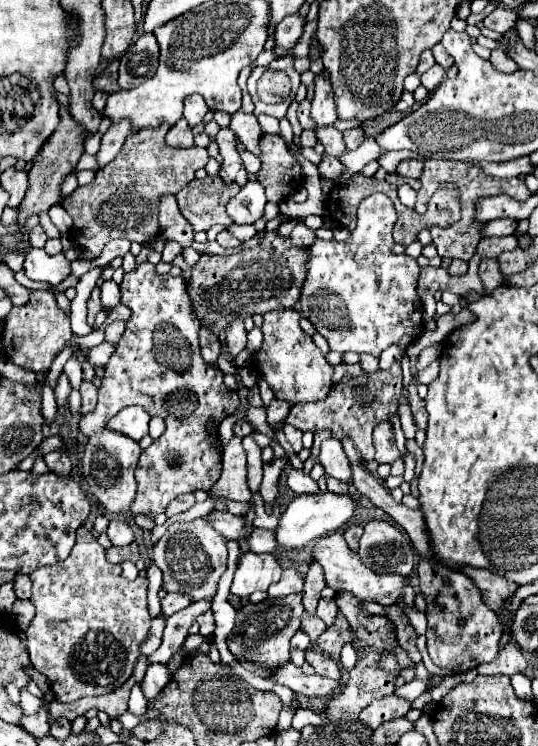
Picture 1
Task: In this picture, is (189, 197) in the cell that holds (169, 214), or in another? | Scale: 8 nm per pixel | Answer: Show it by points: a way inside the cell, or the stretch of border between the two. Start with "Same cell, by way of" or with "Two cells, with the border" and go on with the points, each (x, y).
Two cells, with the border (175, 195), (180, 212), (184, 215), (184, 218), (186, 218), (186, 220), (188, 220), (188, 222), (192, 224), (195, 233)

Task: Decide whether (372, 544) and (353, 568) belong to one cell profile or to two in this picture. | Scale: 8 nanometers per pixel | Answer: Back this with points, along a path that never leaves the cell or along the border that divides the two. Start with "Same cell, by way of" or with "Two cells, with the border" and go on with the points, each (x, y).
Two cells, with the border (357, 552), (359, 554), (360, 560), (366, 566), (368, 566), (370, 570), (373, 570), (378, 574), (399, 574), (400, 576), (405, 576), (408, 578)

